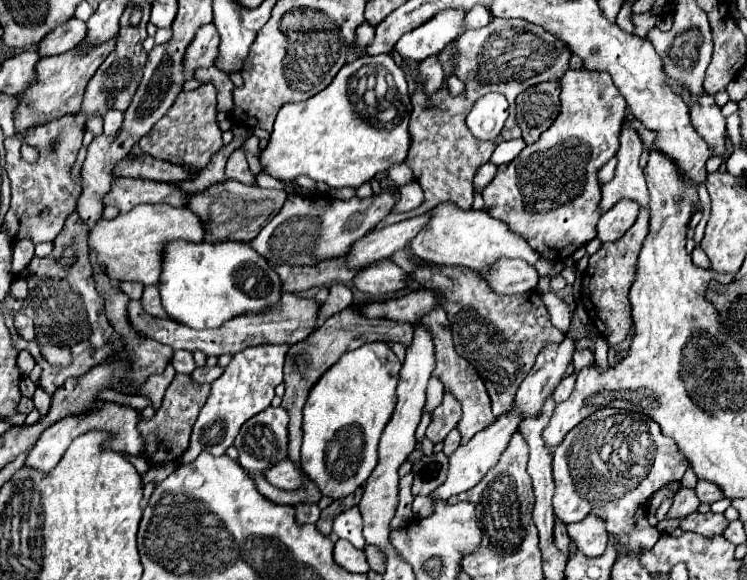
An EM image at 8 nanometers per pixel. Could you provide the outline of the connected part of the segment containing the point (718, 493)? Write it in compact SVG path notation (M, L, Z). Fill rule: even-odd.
M699 479L699 483L697 483L697 497L699 497L701 503L715 503L715 501L723 499L725 495L723 495L721 487L717 487L715 483Z

